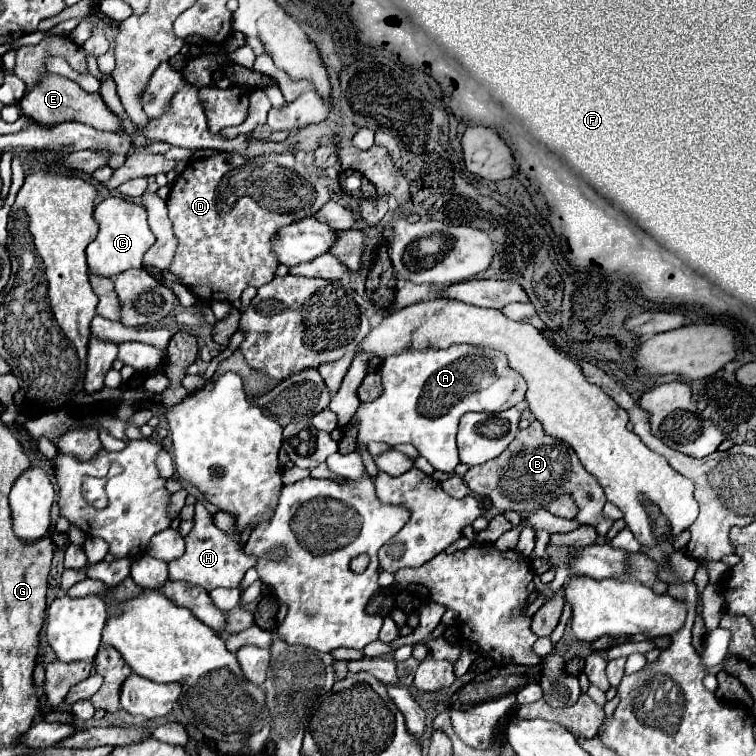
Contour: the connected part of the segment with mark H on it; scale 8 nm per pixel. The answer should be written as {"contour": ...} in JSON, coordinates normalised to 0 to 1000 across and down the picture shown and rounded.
{"contour":[[[259,663],[257,697],[246,708],[246,731],[238,739],[225,742],[225,766],[228,769],[243,766],[270,776],[272,782],[280,782],[286,776],[315,776],[320,761],[336,747],[339,747],[339,737],[323,731],[317,716],[312,716],[307,708],[296,708],[296,702],[291,702],[283,694],[280,679],[270,671],[270,665]]]}

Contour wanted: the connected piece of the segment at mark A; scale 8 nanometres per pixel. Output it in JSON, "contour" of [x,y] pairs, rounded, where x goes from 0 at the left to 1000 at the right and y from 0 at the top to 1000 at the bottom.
{"contour":[[[595,456],[590,462],[579,462],[579,459],[563,459],[561,464],[540,462],[532,470],[511,472],[505,483],[505,512],[508,512],[505,522],[489,533],[476,533],[476,538],[463,554],[463,560],[468,560],[474,567],[471,597],[455,604],[431,607],[431,615],[437,623],[452,631],[460,631],[466,636],[476,636],[484,626],[479,597],[487,591],[489,583],[511,583],[516,591],[529,589],[529,586],[542,586],[553,594],[558,604],[569,610],[574,620],[601,626],[603,615],[608,612],[606,597],[603,597],[603,570],[606,570],[608,552],[619,544],[659,546],[659,544],[685,536],[688,530],[693,530],[696,504],[690,501],[688,493],[672,485],[669,470],[664,470],[656,462],[630,459],[630,456]]]}

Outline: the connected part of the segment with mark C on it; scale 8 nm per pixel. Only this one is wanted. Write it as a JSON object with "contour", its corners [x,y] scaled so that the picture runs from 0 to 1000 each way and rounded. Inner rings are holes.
{"contour":[[[143,261],[127,271],[124,282],[127,282],[124,287],[130,287],[132,306],[114,329],[119,358],[130,361],[130,364],[151,366],[159,358],[167,358],[175,353],[188,353],[188,337],[206,316],[193,292],[193,287],[196,287],[193,274],[167,266],[161,261]]]}

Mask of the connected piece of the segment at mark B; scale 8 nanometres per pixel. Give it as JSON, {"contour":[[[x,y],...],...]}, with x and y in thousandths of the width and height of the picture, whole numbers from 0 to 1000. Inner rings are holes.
{"contour":[[[704,557],[698,567],[690,567],[675,591],[659,602],[659,607],[622,618],[622,623],[614,628],[614,636],[624,652],[648,657],[651,668],[661,676],[714,676],[722,673],[722,665],[728,665],[733,657],[754,655],[765,671],[765,692],[780,694],[783,689],[794,689],[794,663],[799,665],[799,660],[794,660],[794,655],[799,655],[794,639],[770,618],[751,586],[743,586],[741,581],[725,578],[720,573],[714,557]]]}

